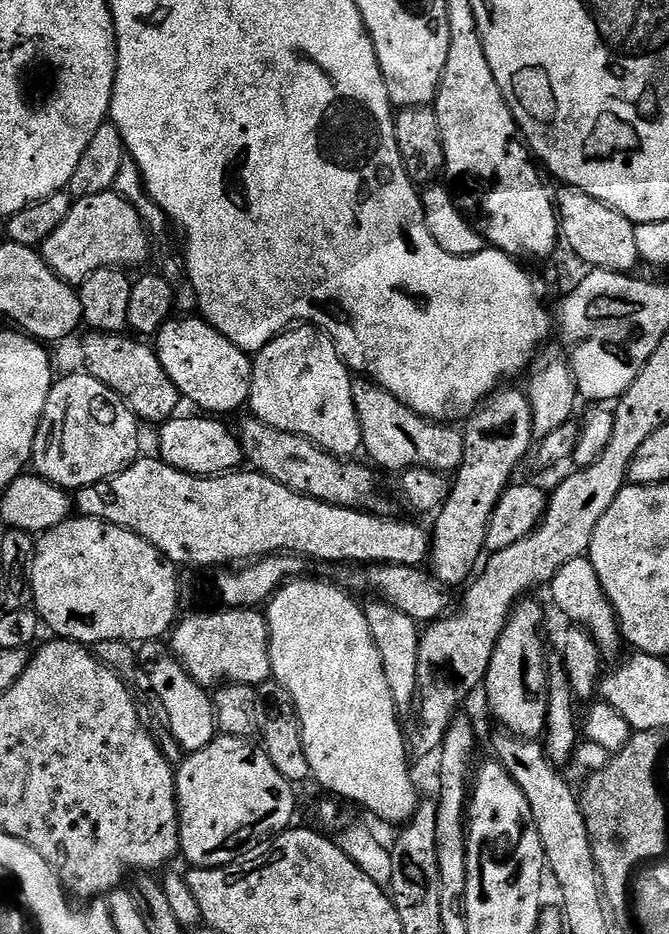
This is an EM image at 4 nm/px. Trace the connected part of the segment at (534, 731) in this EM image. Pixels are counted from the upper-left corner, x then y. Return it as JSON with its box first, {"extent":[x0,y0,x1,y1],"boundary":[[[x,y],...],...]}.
{"extent":[482,598,550,741],"boundary":[[[525,598],[512,610],[506,626],[496,643],[496,653],[490,658],[482,693],[488,699],[488,708],[492,716],[501,724],[505,733],[519,736],[522,740],[539,741],[548,727],[548,673],[550,659],[544,653],[544,640],[540,637],[540,627],[544,624],[544,608],[536,598]]]}

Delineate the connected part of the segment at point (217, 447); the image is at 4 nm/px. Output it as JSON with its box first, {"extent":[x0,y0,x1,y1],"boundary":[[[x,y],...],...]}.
{"extent":[159,414,245,476],"boundary":[[[204,414],[184,416],[165,420],[159,425],[159,459],[174,470],[189,472],[191,476],[219,476],[239,469],[245,463],[244,452],[240,449],[240,437],[223,424],[223,419],[209,418]]]}

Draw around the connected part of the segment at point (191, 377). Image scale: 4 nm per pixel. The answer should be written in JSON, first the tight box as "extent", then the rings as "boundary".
{"extent":[154,318,253,414],"boundary":[[[203,318],[196,320],[164,321],[154,337],[156,356],[160,359],[162,370],[170,374],[170,382],[179,390],[181,397],[197,404],[204,414],[224,414],[236,412],[248,403],[252,385],[253,357],[230,342],[218,330],[214,330]]]}

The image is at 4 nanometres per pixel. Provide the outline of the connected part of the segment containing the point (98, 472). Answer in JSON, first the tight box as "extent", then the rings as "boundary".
{"extent":[31,374,141,490],"boundary":[[[87,374],[80,376],[64,376],[55,381],[46,398],[46,410],[40,419],[40,425],[34,438],[32,447],[31,467],[35,475],[42,476],[51,484],[57,484],[65,490],[79,490],[97,484],[100,480],[109,480],[114,474],[118,474],[123,468],[127,468],[141,455],[140,452],[140,428],[141,421],[136,415],[98,378]]]}

